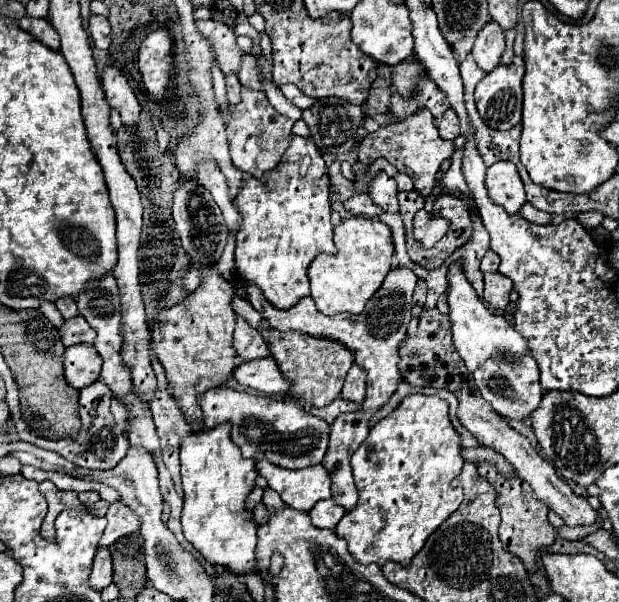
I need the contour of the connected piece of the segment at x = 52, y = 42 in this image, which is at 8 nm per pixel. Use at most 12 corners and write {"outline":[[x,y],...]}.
{"outline":[[47,18],[19,20],[47,48],[59,50],[59,34]]}

